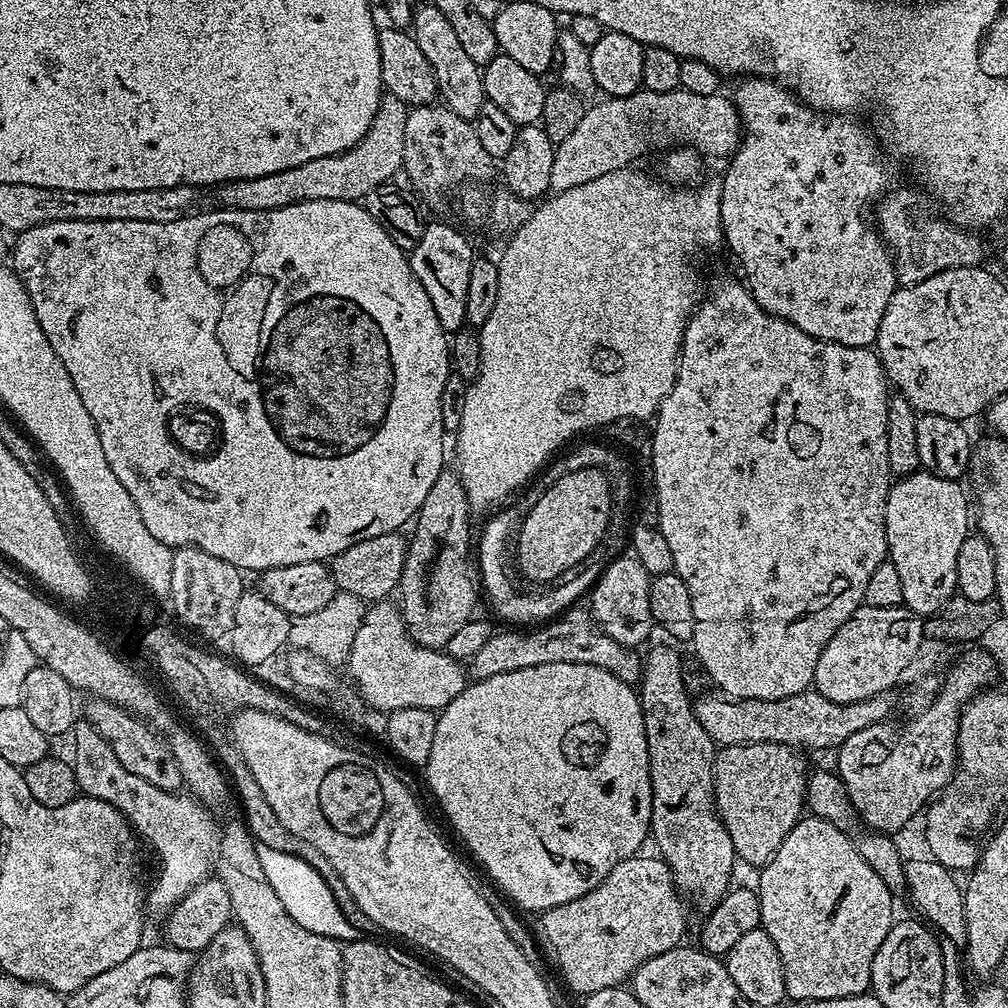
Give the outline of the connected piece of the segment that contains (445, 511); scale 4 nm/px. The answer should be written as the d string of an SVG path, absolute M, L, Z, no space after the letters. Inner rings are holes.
M445 470L440 472L438 476L438 482L434 482L434 486L430 486L430 494L426 494L426 502L422 505L419 512L414 517L414 525L416 524L416 533L410 536L408 540L408 553L406 554L406 562L402 566L402 578L400 579L400 586L398 589L399 607L402 609L402 615L404 618L404 625L408 627L408 633L410 638L415 644L421 644L427 648L435 648L437 650L445 649L451 639L452 635L455 635L456 631L459 631L459 627L464 626L468 620L473 619L475 615L475 608L478 602L478 596L480 598L482 587L481 579L479 577L479 571L474 567L472 561L472 550L468 548L468 542L470 540L470 520L469 514L472 514L471 504L466 498L464 484L461 482L459 475L452 470Z

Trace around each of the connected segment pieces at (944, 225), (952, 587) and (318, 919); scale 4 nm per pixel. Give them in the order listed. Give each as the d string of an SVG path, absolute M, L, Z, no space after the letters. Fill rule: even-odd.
M912 188L889 191L874 205L874 224L884 245L892 253L896 283L917 284L939 272L955 268L974 268L985 263L984 244L979 235L957 228L951 220L931 208L927 195ZM920 195L920 196L919 196ZM929 204L929 205L928 205ZM977 236L977 237L976 237Z
M911 472L909 476L901 476L889 487L888 497L886 498L886 514L884 521L886 522L886 542L888 543L888 554L894 566L898 566L898 574L902 581L902 598L904 599L903 607L908 608L911 612L915 612L921 618L927 618L935 614L941 606L950 599L956 592L956 567L958 566L958 549L961 548L962 542L970 535L968 528L968 520L970 524L970 496L964 493L965 485L959 480L947 480L946 478L938 478L934 474L925 472Z
M256 844L254 850L256 860L260 863L259 875L263 876L266 882L270 882L270 886L274 886L274 894L278 894L282 906L286 906L286 914L290 914L290 918L294 918L298 926L306 926L306 930L314 934L322 934L337 942L357 939L356 928L350 926L346 914L338 910L338 902L334 902L334 894L330 894L330 886L322 882L322 874L318 874L314 866L302 862L302 858L294 854L274 850L271 846Z

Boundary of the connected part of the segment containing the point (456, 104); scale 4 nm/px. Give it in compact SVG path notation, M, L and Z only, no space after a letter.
M430 2L415 9L412 17L411 31L416 37L418 47L422 54L426 54L426 62L434 66L436 75L436 90L444 107L454 110L458 118L475 121L476 115L482 110L485 102L484 73L481 65L476 64L464 51L464 47L458 43L458 37L454 35L454 29L450 27L450 21L446 14L438 10Z

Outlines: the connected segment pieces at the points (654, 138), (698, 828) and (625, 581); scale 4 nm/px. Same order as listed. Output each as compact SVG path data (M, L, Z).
M683 90L674 92L638 91L629 96L614 96L601 99L601 104L585 107L582 122L565 140L556 145L554 170L550 174L550 189L553 193L565 192L574 186L594 182L602 174L617 172L620 168L629 167L648 148L656 148L663 140L676 140L677 145L695 148L697 152L708 156L731 157L742 139L742 125L735 103L724 94L690 94Z
M656 644L645 655L642 660L642 671L638 681L638 695L640 705L642 706L642 714L644 715L644 725L646 726L646 742L648 743L648 761L650 762L650 786L652 787L652 827L650 829L651 839L656 839L659 855L668 863L668 868L672 871L672 877L676 883L677 889L686 897L687 903L700 911L700 914L707 914L714 910L714 906L718 906L718 902L722 902L722 898L727 894L730 885L733 883L732 871L738 865L738 857L734 850L734 842L730 842L730 834L726 834L726 826L720 820L720 816L716 812L716 796L712 793L712 782L714 779L714 765L718 755L718 745L715 740L710 738L710 734L706 734L706 730L702 726L702 722L698 722L698 714L694 707L693 697L688 697L688 688L684 685L684 668L680 665L680 656L672 648L667 648L664 644Z
M621 554L610 561L606 570L600 575L590 589L592 608L590 615L596 625L614 642L623 644L625 648L635 649L651 632L654 632L652 615L650 614L650 586L652 577L648 575L646 566L638 562L631 554Z

